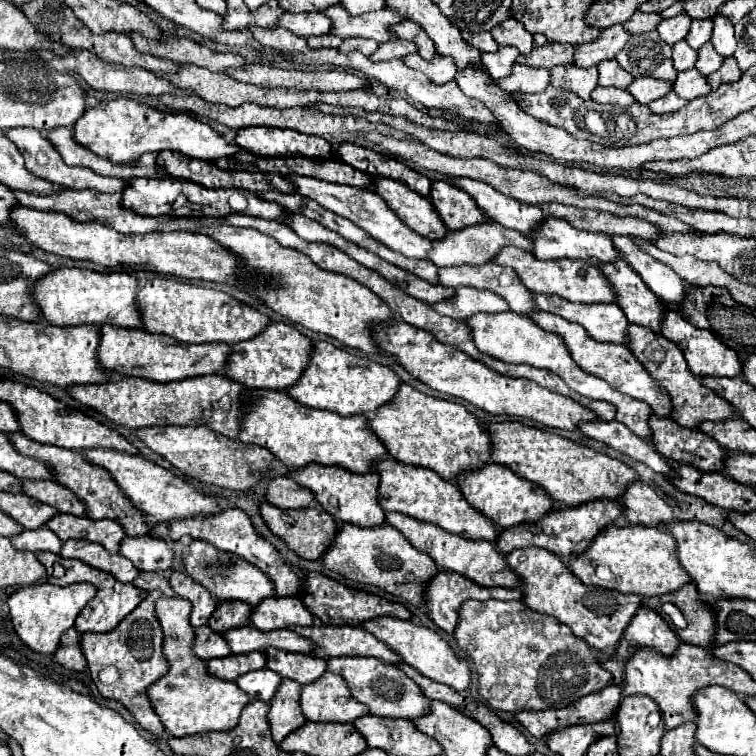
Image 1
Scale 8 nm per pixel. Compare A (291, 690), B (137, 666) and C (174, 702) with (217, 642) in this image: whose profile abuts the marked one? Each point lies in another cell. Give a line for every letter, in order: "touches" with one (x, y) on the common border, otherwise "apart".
A: apart
B: apart
C: touches (192, 648)

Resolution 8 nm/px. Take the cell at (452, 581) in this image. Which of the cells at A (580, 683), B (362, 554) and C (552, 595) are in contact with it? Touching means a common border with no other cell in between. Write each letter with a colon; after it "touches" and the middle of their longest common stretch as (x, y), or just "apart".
A: touches (480, 600)
B: touches (426, 585)
C: touches (521, 592)

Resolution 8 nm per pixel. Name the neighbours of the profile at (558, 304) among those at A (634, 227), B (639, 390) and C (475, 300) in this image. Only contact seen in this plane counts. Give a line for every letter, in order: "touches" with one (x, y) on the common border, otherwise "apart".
A: apart
B: touches (581, 326)
C: apart

